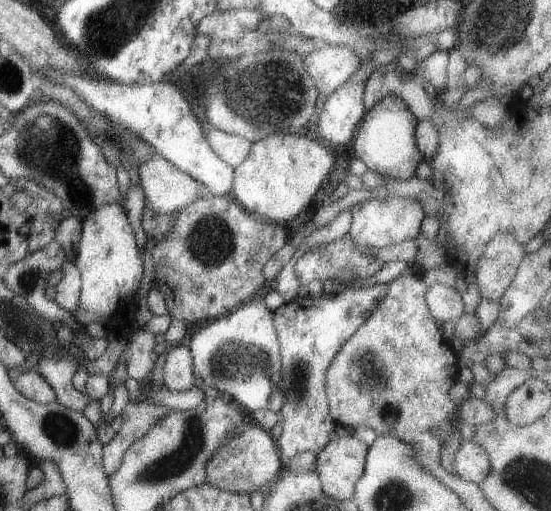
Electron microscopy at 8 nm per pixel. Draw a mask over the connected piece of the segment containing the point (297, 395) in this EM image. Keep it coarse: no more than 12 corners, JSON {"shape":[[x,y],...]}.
{"shape":[[380,284],[297,296],[272,312],[284,466],[318,455],[326,370],[370,316]]}

